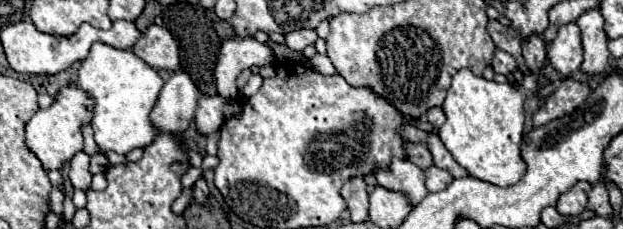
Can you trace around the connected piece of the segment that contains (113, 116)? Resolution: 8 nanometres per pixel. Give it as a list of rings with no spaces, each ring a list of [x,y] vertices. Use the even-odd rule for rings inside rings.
[[[93,43],[87,59],[83,59],[77,71],[77,85],[93,101],[91,127],[101,153],[129,153],[135,147],[147,147],[155,141],[155,129],[149,123],[149,113],[159,97],[163,79],[151,67],[147,67],[131,49],[119,51],[105,43]]]

